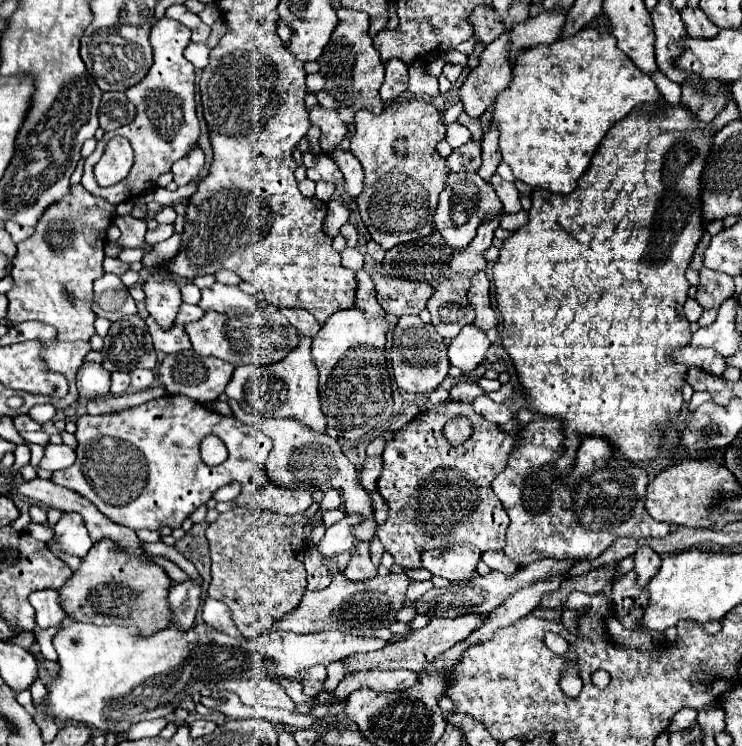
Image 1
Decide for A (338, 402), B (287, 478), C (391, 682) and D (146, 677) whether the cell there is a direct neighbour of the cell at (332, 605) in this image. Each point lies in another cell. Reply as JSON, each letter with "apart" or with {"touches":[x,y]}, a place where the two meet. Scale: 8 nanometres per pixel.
{"A":"apart","B":"apart","C":"apart","D":{"touches":[318,632]}}

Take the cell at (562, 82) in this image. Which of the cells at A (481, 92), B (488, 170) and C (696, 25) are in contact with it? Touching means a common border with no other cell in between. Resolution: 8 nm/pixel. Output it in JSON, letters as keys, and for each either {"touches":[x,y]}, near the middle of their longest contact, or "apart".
{"A":{"touches":[505,87]},"B":{"touches":[498,137]},"C":"apart"}

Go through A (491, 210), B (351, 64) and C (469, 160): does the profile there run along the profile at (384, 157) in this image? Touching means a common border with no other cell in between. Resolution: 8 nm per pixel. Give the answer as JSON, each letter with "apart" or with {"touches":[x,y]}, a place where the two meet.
{"A":{"touches":[437,201]},"B":{"touches":[371,111]},"C":{"touches":[447,164]}}

